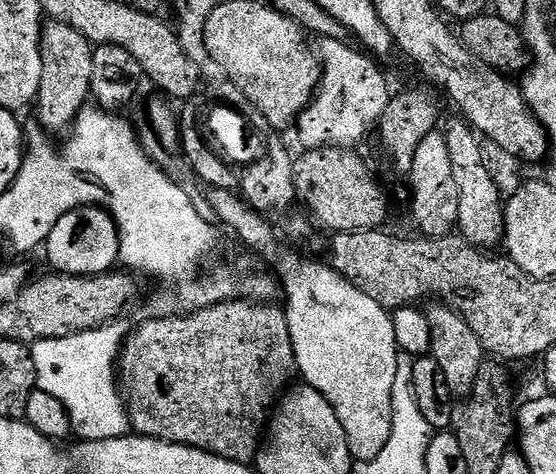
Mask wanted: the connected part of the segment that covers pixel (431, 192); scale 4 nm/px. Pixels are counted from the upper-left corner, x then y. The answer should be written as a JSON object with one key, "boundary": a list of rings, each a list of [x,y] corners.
{"boundary":[[[436,131],[425,135],[413,155],[413,167],[409,174],[411,180],[411,213],[419,224],[424,238],[448,236],[458,226],[457,182],[453,180],[453,162],[449,159],[446,136]]]}

